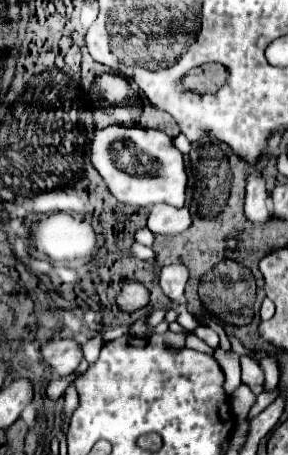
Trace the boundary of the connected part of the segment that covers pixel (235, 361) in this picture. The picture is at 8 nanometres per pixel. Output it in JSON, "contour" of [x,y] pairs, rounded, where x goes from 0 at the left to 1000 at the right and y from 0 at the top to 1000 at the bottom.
{"contour":[[[747,767],[747,789],[753,789],[753,798],[767,802],[767,811],[774,811],[774,820],[781,820],[781,864],[788,864],[788,873],[809,864],[809,855],[823,855],[823,846],[830,846],[830,824],[837,824],[837,815],[830,815],[830,780],[823,776],[781,776],[774,767]]]}

